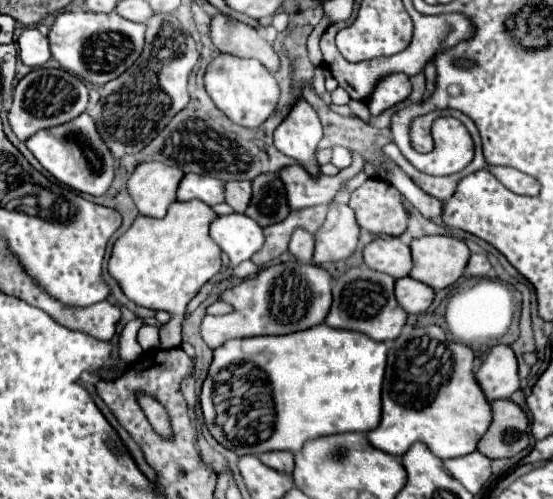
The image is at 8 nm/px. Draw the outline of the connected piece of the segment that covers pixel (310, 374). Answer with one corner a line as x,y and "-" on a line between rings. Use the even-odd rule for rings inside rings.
318,324
314,328
286,334
286,336
254,336
246,340
228,340
226,344
214,350
208,376
202,384
200,408
204,414
204,424
224,448
234,450
238,456
262,454
262,452
274,452
274,450
298,452
304,446
304,442
312,438
340,434
340,432
372,430
380,422
380,390
382,390
382,378
386,368
386,352
388,350
384,342
370,340
368,336
362,336
362,332
336,330
326,324
-
228,366
230,370
224,370
222,374
224,384
220,386
230,386
230,398
236,400
236,406
238,406
234,408
236,414
232,414
234,418
232,438
230,434
224,436
224,432
216,426
214,422
216,410
212,404
212,392
214,392
212,380
222,368
228,368

